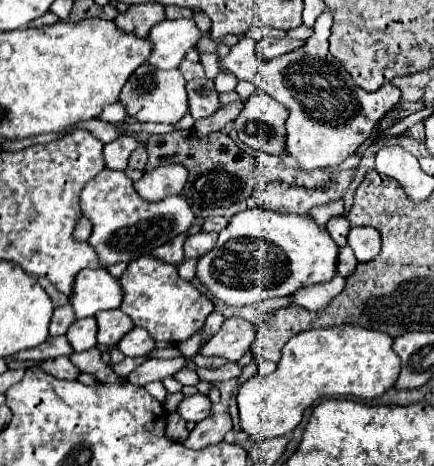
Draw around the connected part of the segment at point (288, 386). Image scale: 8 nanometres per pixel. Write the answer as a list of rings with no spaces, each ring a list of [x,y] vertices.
[[[335,325],[331,329],[309,329],[297,333],[285,343],[281,351],[281,361],[277,363],[277,369],[271,375],[267,377],[255,375],[241,385],[237,393],[241,429],[251,437],[251,441],[283,437],[301,423],[305,409],[309,409],[313,403],[333,395],[353,395],[363,399],[379,397],[395,385],[399,373],[401,373],[401,359],[393,351],[393,337],[389,337],[383,331],[363,329],[359,325]]]

